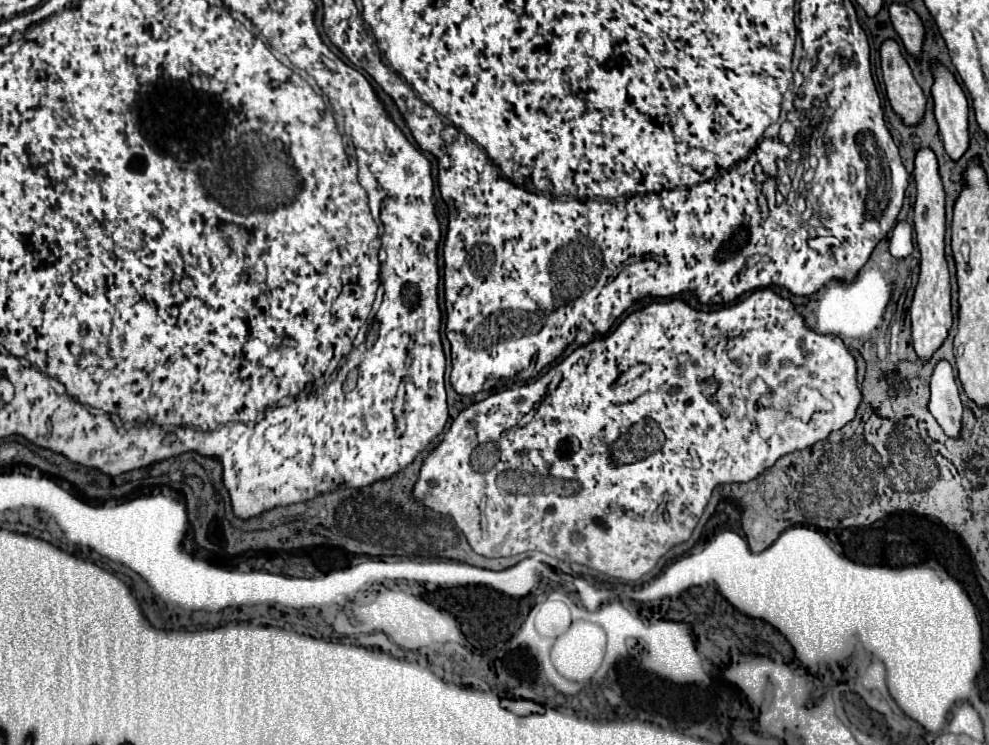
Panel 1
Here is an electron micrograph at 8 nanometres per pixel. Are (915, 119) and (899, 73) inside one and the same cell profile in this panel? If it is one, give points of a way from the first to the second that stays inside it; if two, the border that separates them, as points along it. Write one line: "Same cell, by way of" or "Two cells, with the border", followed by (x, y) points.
Same cell, by way of (917, 109), (898, 97)

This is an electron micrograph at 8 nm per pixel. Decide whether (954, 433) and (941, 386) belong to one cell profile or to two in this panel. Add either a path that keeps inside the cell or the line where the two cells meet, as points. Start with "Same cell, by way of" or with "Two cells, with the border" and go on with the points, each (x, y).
Same cell, by way of (950, 428)

